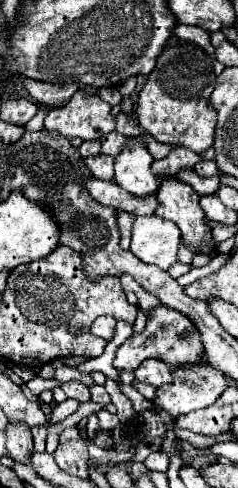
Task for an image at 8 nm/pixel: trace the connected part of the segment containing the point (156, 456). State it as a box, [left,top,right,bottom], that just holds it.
[144,451,170,472]

